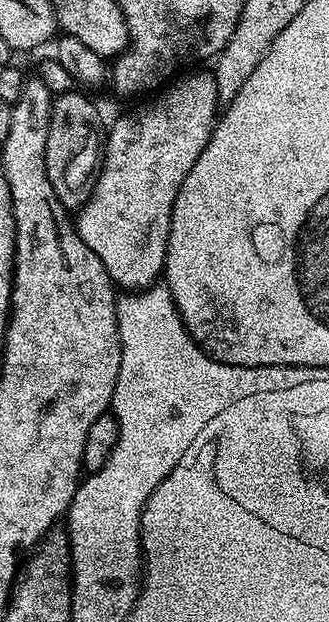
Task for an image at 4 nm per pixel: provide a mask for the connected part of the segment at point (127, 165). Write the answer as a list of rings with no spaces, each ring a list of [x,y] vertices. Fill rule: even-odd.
[[[212,72],[180,77],[166,84],[156,96],[149,99],[154,101],[131,110],[126,117],[121,117],[113,126],[108,126],[103,160],[93,182],[93,190],[85,206],[75,213],[75,224],[81,241],[87,243],[95,255],[99,255],[103,267],[107,267],[107,275],[121,291],[148,289],[162,276],[175,195],[179,195],[179,187],[183,187],[187,171],[195,167],[195,159],[203,155],[203,147],[207,147],[213,127],[217,124],[217,80]]]

